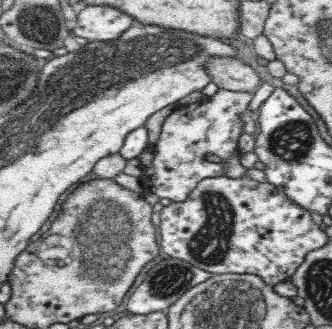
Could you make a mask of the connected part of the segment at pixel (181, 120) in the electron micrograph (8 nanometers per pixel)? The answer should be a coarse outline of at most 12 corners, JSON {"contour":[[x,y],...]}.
{"contour":[[250,92],[169,114],[144,189],[181,202],[225,175]]}

